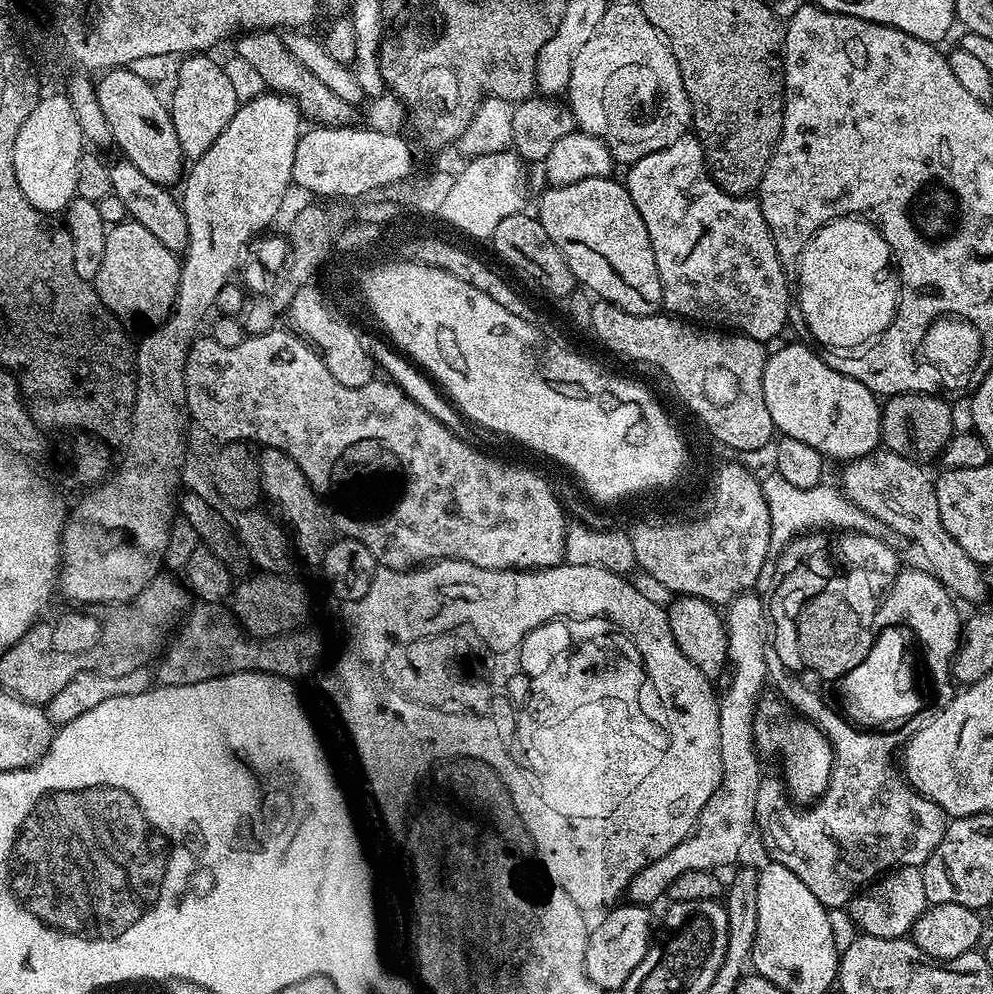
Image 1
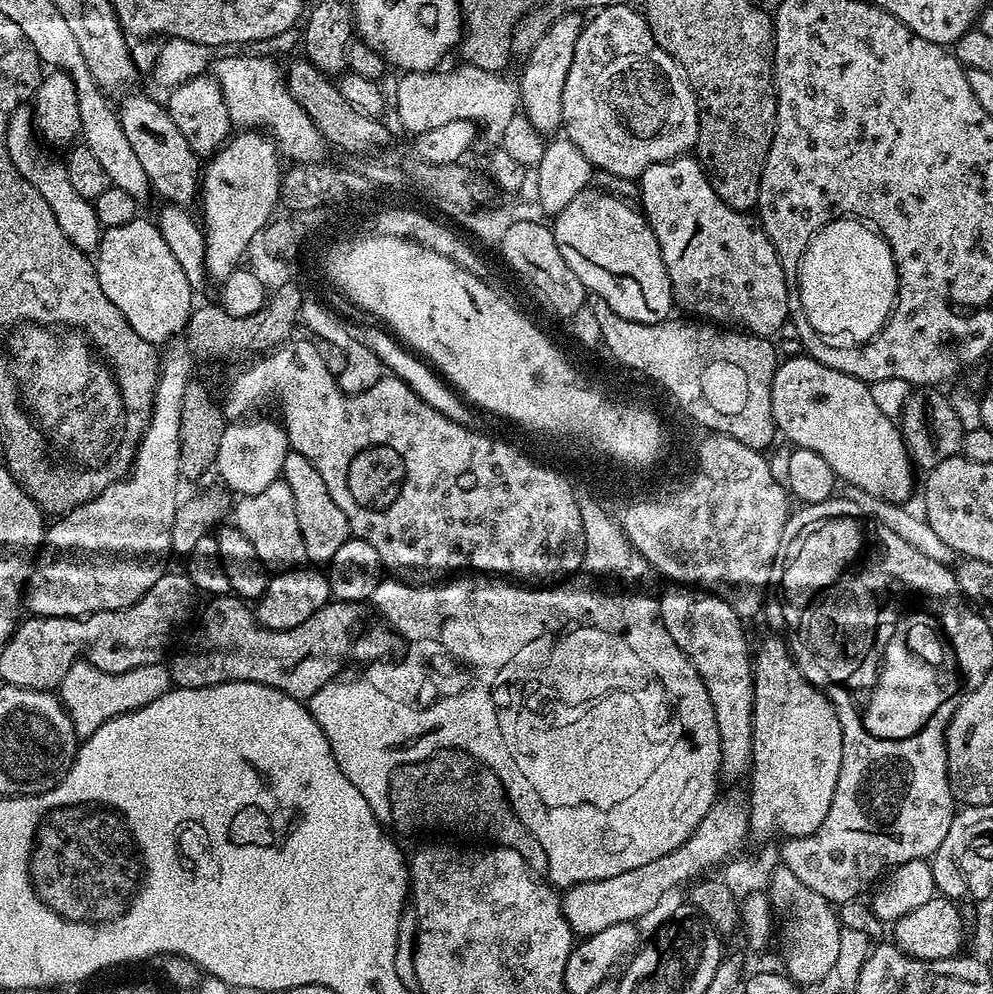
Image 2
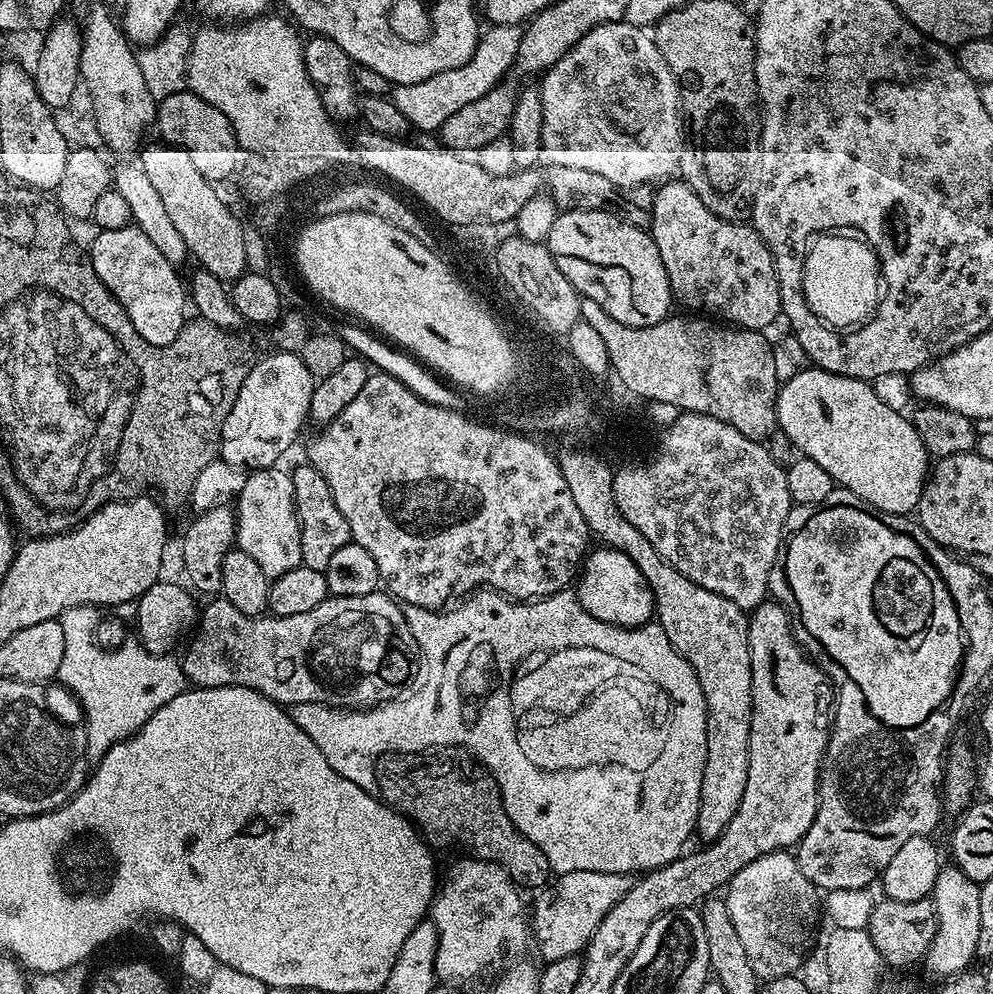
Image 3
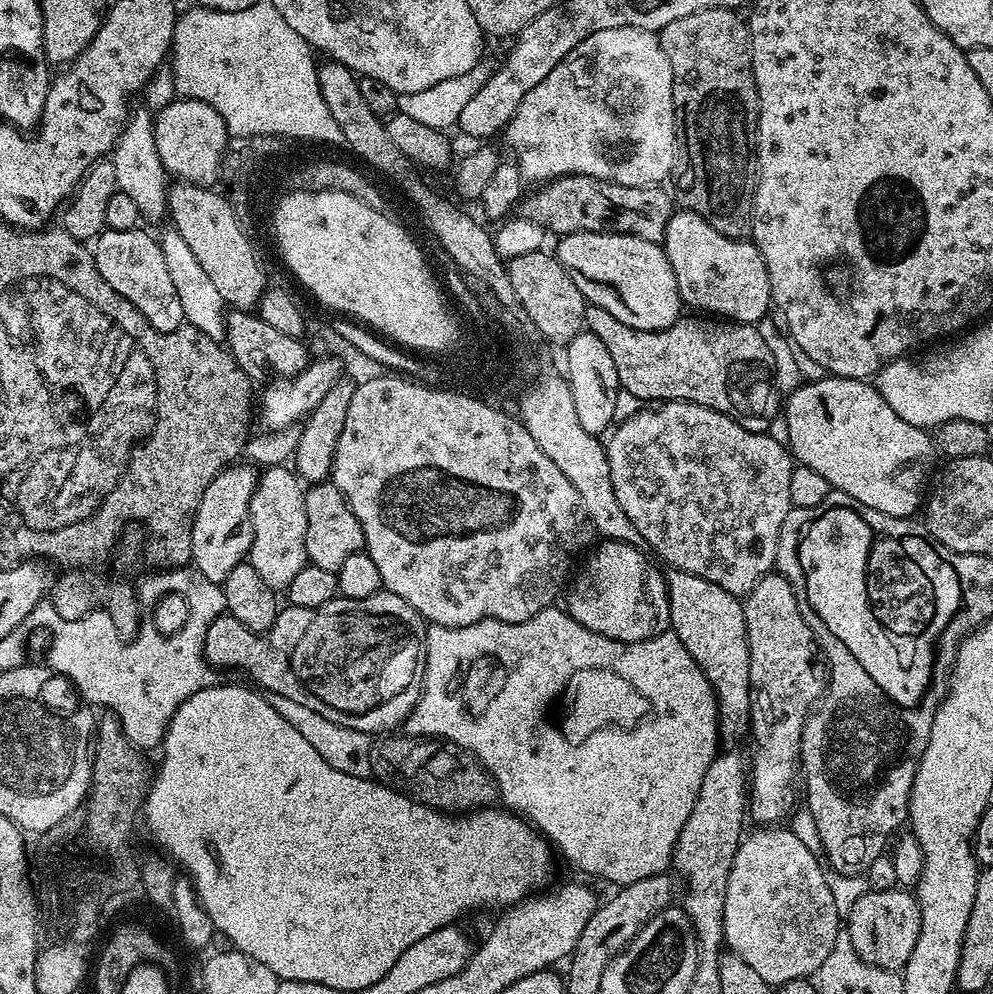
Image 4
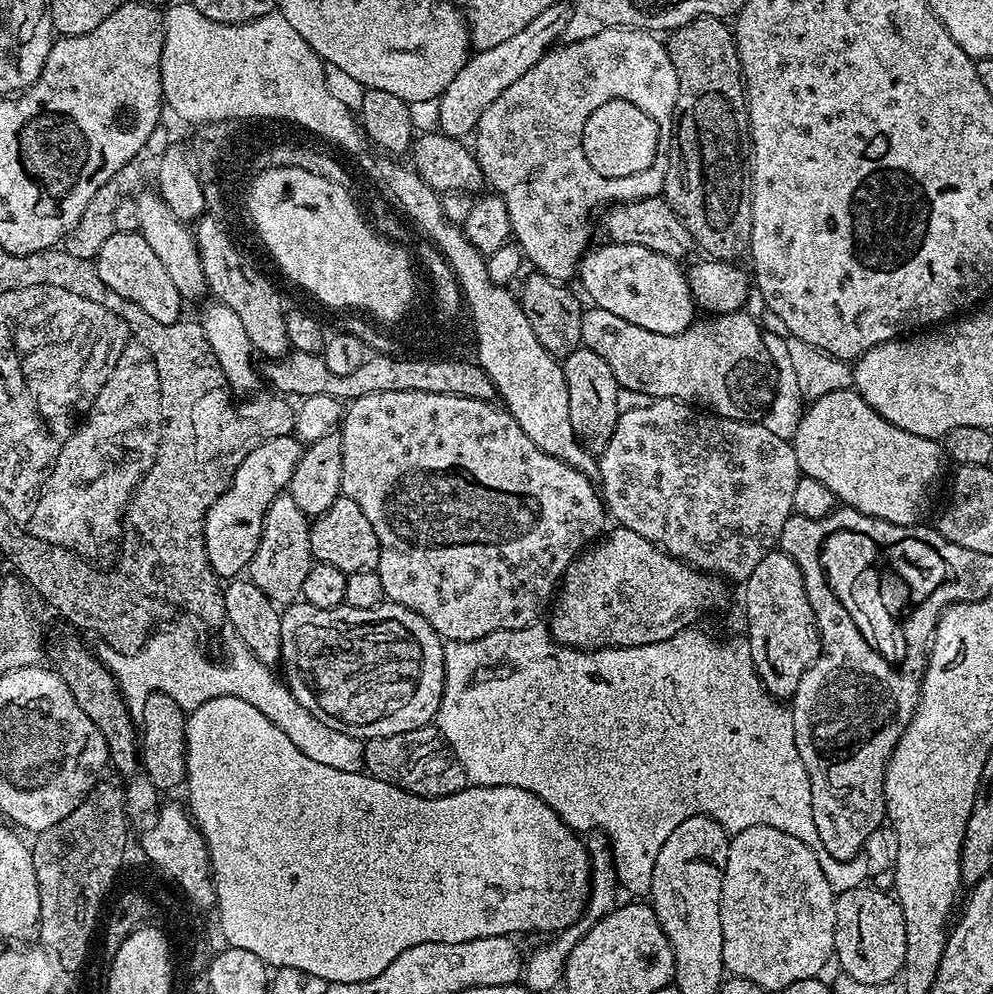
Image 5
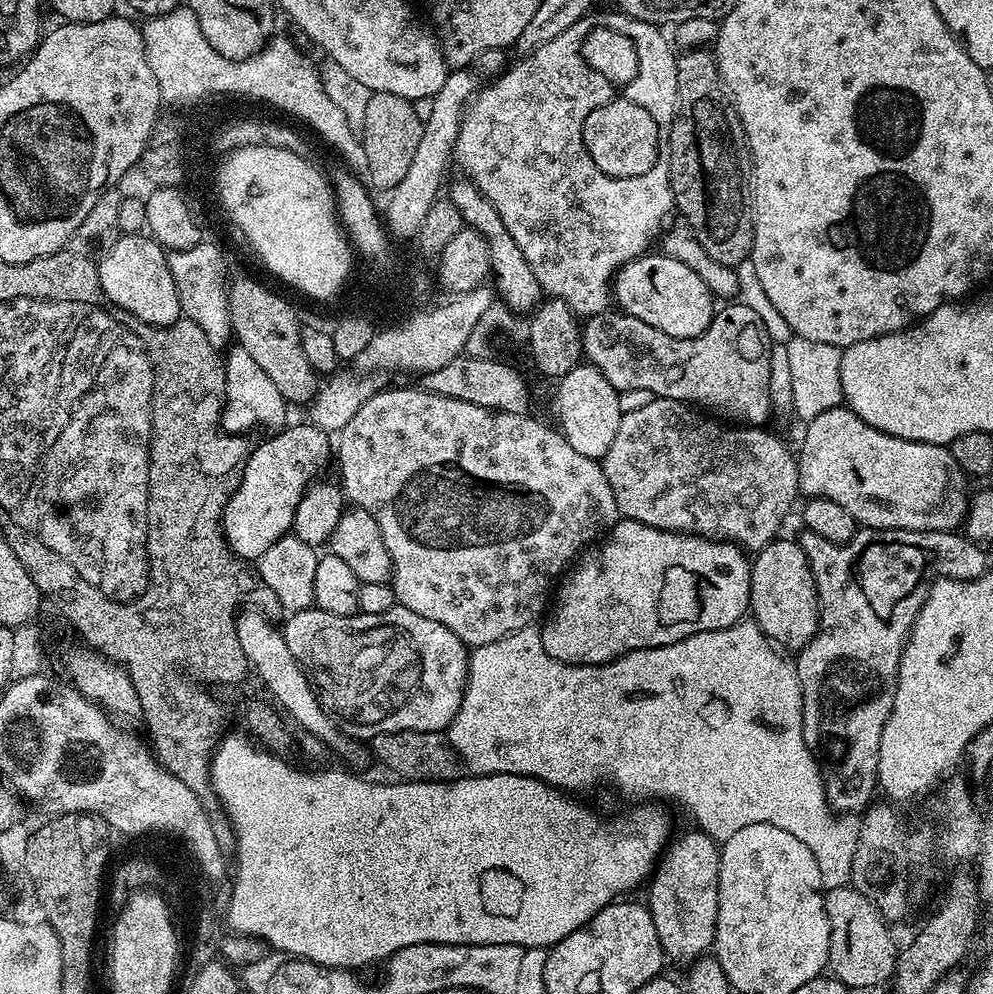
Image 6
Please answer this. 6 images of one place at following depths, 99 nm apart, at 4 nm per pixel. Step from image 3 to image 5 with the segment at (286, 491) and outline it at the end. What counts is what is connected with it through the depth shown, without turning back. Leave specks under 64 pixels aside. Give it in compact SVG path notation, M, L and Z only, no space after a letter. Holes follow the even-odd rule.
M281 494L274 498L274 502L264 519L260 545L254 554L254 558L248 564L246 576L247 579L254 582L254 586L258 586L258 590L262 590L262 594L266 594L266 598L270 598L278 606L295 604L301 599L302 582L306 582L306 574L310 574L314 563L310 550L310 538L308 537L309 527L309 517L305 516L302 510L298 510L292 496Z

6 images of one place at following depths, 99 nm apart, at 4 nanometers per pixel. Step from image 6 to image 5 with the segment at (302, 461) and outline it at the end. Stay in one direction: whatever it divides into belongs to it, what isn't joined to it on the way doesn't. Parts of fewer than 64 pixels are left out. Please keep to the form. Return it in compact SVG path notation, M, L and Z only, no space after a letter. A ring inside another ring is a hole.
M295 435L270 438L242 458L230 486L204 515L204 545L210 566L221 578L236 578L247 569L260 545L266 514L274 498L287 489L302 445Z

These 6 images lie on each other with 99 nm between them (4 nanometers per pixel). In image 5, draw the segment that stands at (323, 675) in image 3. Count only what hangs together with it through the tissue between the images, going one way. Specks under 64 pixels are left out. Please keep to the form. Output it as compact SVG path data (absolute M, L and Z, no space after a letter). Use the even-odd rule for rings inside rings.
M303 602L289 604L280 613L280 621L282 622L282 669L283 675L288 676L309 676L312 684L316 687L316 700L309 699L307 701L308 709L316 715L319 720L326 722L326 726L330 726L334 730L342 730L342 734L350 734L355 740L363 740L365 742L379 741L382 736L393 736L394 734L402 734L406 730L418 730L419 728L427 728L435 721L436 711L444 697L444 645L445 641L430 626L430 622L426 622L426 618L422 618L418 614L414 614L406 606L385 602L374 606L370 610L358 610L341 606L339 608L331 608L330 610L320 610L318 606L310 606Z

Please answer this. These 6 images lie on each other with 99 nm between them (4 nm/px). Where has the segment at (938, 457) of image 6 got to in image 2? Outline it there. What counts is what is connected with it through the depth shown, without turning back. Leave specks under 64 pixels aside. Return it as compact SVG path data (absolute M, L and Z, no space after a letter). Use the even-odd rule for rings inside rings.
M803 354L781 359L776 365L776 373L772 379L772 413L779 435L788 444L797 448L814 450L830 465L830 470L845 485L860 487L867 494L880 500L903 505L912 492L912 472L914 465L904 437L900 435L897 421L892 420L880 409L878 401L865 381L854 378L850 374L842 374L822 362L813 360Z

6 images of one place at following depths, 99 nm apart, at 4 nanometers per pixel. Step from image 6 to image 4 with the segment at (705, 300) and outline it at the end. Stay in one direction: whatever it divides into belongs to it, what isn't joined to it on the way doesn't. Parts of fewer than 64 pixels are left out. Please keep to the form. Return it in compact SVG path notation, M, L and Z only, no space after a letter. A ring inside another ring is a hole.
M571 232L568 236L559 237L558 243L560 245L554 249L556 259L564 265L574 286L582 290L585 301L591 307L614 314L618 322L626 322L626 326L634 330L647 332L661 332L663 328L668 328L681 319L678 282L661 245L617 232Z

